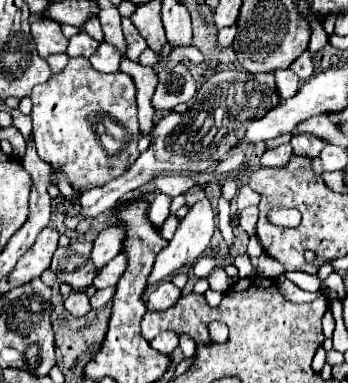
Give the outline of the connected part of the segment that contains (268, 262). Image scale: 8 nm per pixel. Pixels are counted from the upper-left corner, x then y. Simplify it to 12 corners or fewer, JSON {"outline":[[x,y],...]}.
{"outline":[[262,253],[258,273],[278,279],[286,273],[282,263]]}

